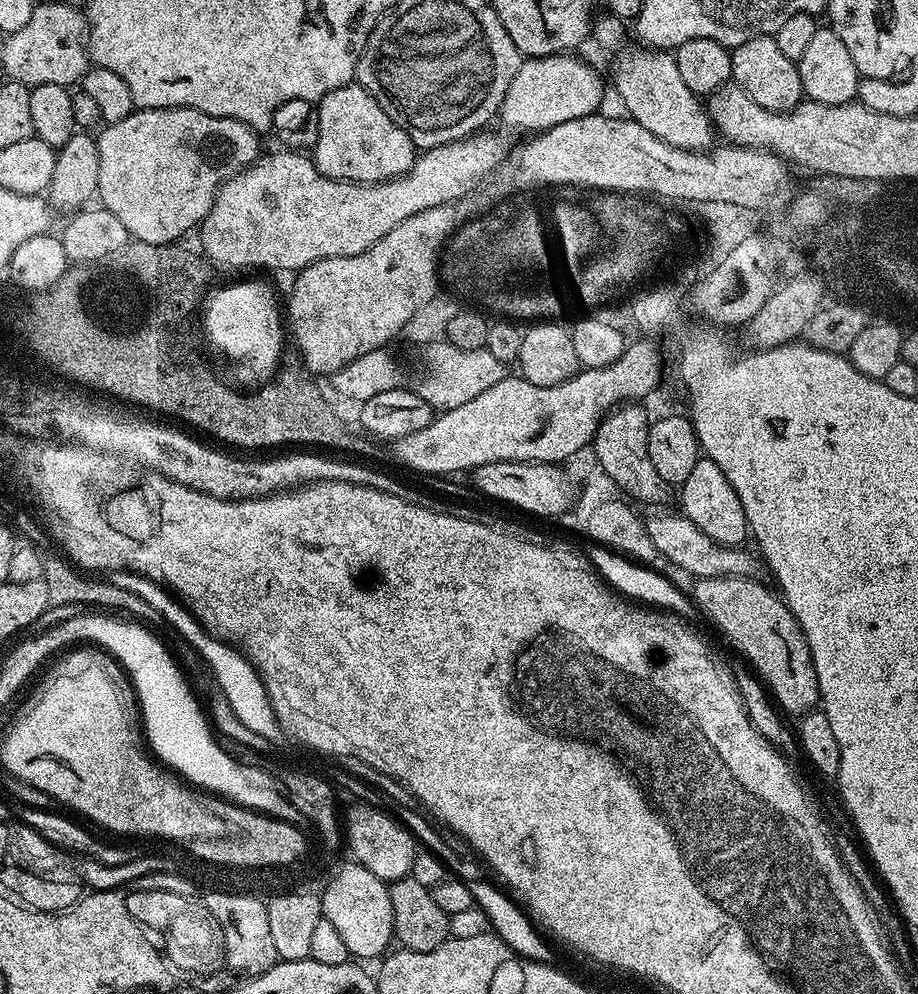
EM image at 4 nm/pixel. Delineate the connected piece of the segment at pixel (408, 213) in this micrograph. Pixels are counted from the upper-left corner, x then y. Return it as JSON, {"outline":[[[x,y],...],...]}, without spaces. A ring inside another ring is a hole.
{"outline":[[[481,130],[463,140],[455,140],[437,148],[429,148],[417,155],[412,170],[405,176],[395,176],[380,184],[355,184],[352,180],[331,180],[323,176],[307,155],[296,150],[279,150],[273,156],[261,155],[256,163],[231,176],[220,185],[208,216],[199,225],[203,255],[213,260],[213,265],[226,262],[283,262],[287,268],[299,270],[322,258],[338,258],[362,254],[374,242],[381,240],[394,226],[406,222],[422,210],[465,199],[464,195],[475,184],[483,185],[486,178],[504,162],[506,147],[489,130]]]}

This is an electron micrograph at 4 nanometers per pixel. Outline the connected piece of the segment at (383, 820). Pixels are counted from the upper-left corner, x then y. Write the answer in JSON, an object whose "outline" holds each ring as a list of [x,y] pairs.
{"outline":[[[359,802],[351,806],[348,816],[346,812],[346,848],[348,844],[351,859],[385,882],[405,879],[411,873],[418,853],[416,837],[381,809],[368,808]]]}

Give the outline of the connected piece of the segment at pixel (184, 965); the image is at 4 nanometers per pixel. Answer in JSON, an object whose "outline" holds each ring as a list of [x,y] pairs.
{"outline":[[[136,888],[134,892],[127,891],[124,901],[127,913],[137,924],[145,929],[158,930],[164,933],[164,952],[167,961],[190,974],[208,976],[224,968],[227,956],[225,954],[225,936],[221,924],[208,908],[199,901],[187,900],[187,895],[157,888]]]}

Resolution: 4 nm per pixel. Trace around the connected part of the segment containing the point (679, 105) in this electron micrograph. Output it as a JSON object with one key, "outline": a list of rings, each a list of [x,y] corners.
{"outline":[[[636,46],[633,52],[622,53],[616,64],[616,92],[628,111],[625,113],[646,126],[654,138],[662,138],[662,142],[670,142],[670,146],[691,152],[704,152],[713,147],[712,119],[701,97],[682,82],[682,73],[671,51]]]}

